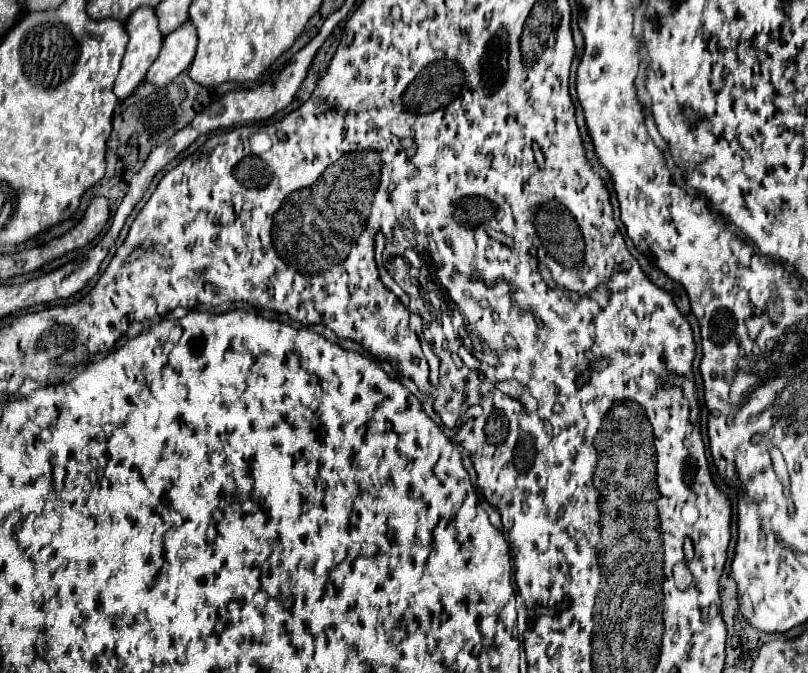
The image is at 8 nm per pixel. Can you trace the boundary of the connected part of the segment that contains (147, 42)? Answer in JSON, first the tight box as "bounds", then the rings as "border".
{"bounds":[113,9,163,99],"border":[[[137,9],[137,13],[125,21],[125,29],[129,33],[129,45],[113,87],[113,93],[119,99],[127,99],[137,85],[143,83],[145,73],[157,59],[163,43],[163,35],[157,29],[155,9]]]}

